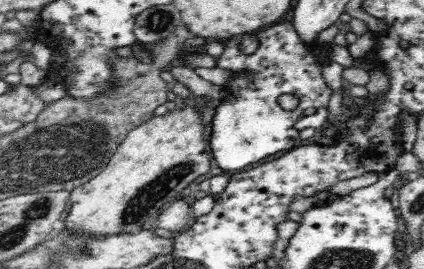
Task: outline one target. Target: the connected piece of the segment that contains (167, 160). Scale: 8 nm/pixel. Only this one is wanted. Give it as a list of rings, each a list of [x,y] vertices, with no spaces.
[[[193,104],[180,110],[171,108],[166,115],[153,117],[133,128],[110,156],[109,164],[89,182],[76,186],[70,192],[68,210],[58,231],[65,233],[67,237],[85,237],[99,241],[118,235],[133,235],[152,228],[151,222],[155,222],[155,216],[169,208],[183,188],[201,174],[209,172],[212,155],[208,138],[205,138],[208,134],[203,134],[209,132],[207,128],[208,125],[203,127],[201,124],[201,114]]]

